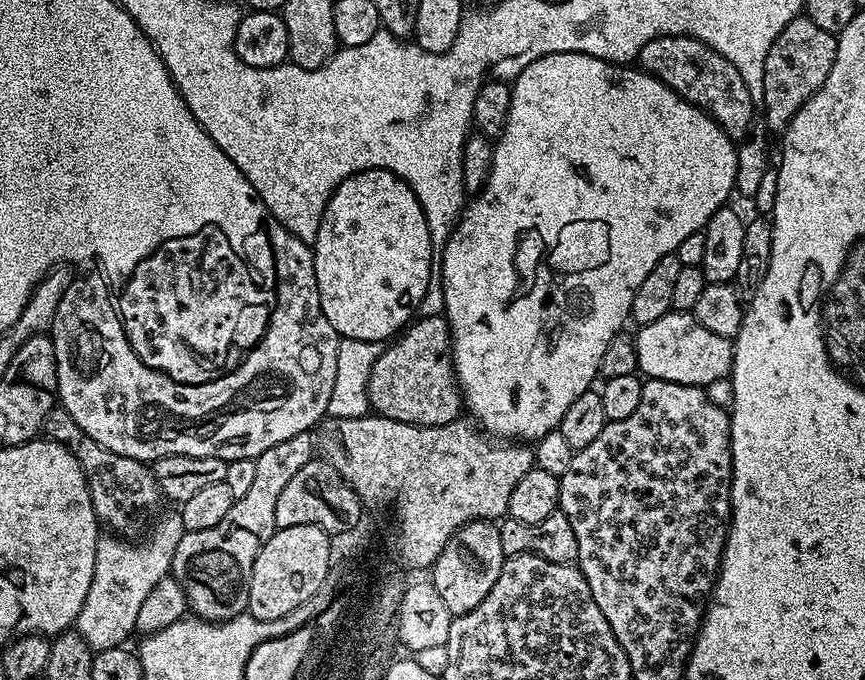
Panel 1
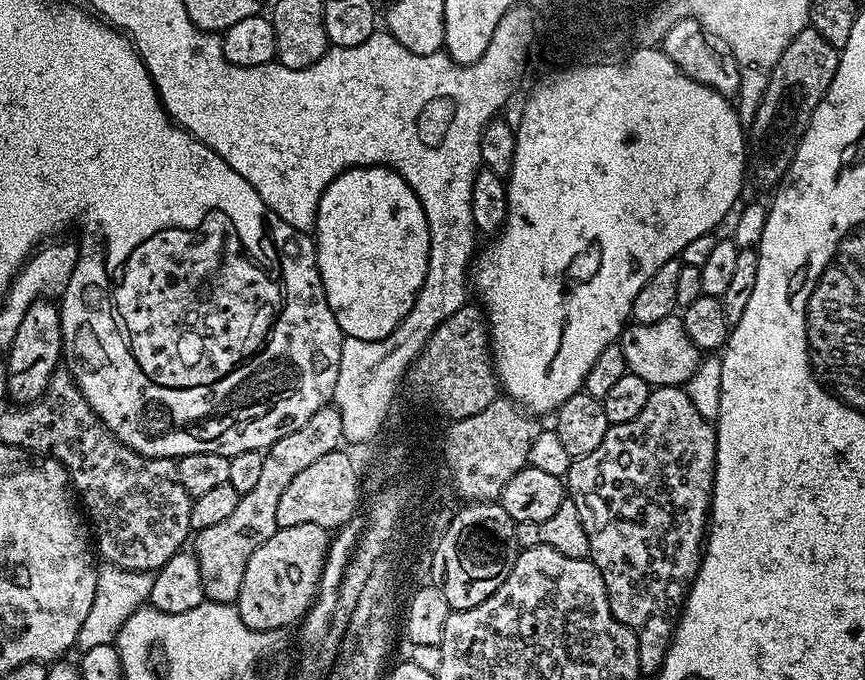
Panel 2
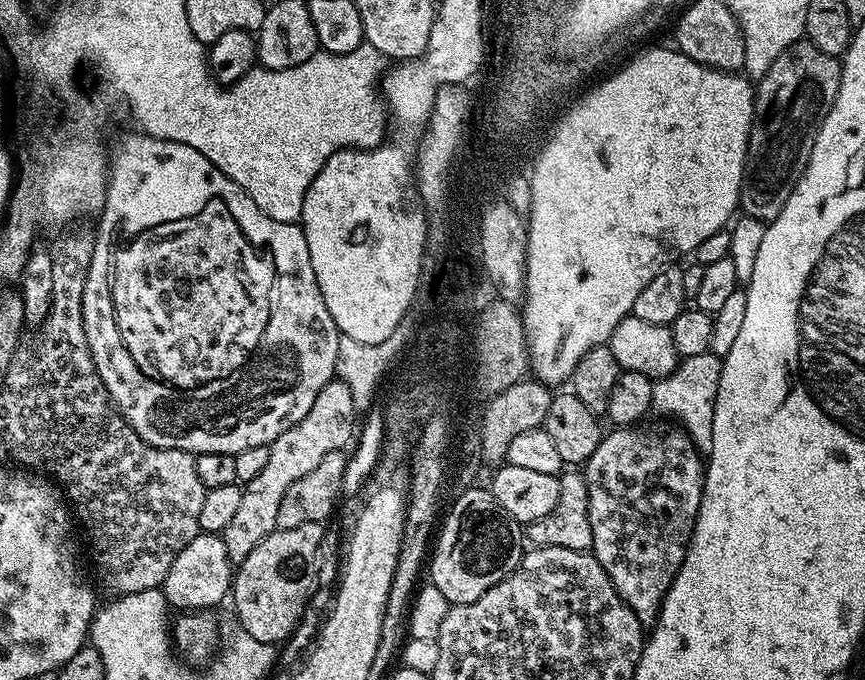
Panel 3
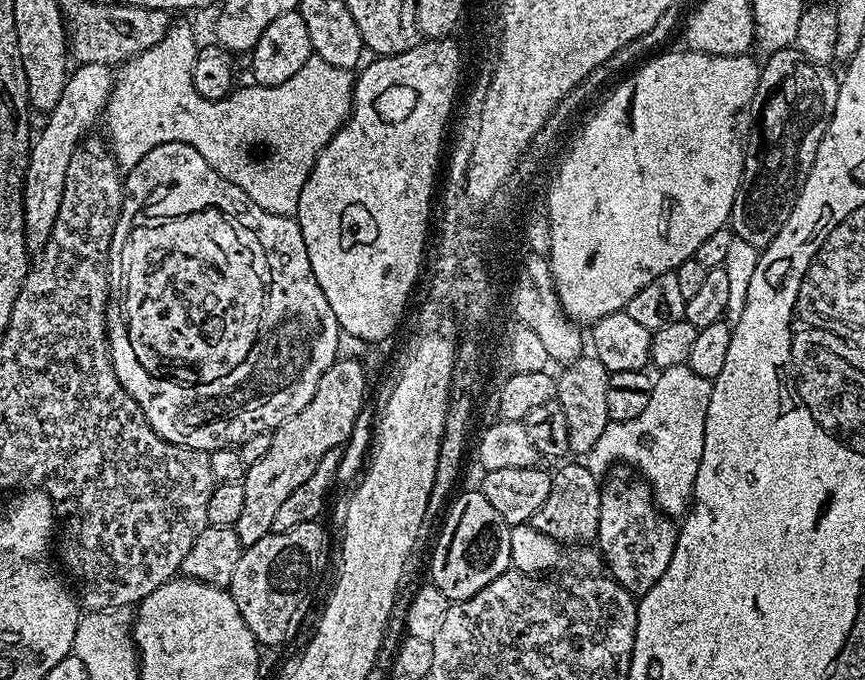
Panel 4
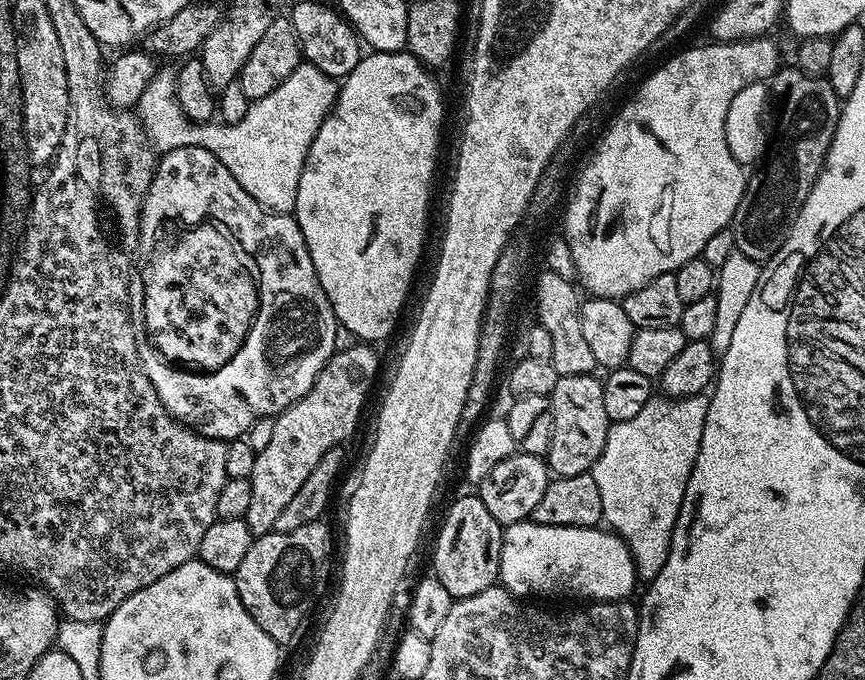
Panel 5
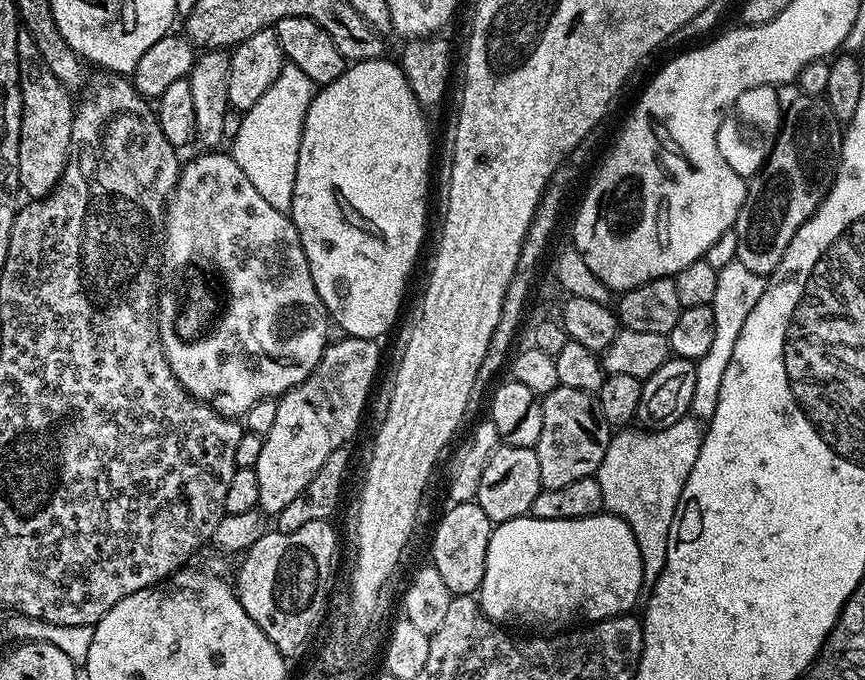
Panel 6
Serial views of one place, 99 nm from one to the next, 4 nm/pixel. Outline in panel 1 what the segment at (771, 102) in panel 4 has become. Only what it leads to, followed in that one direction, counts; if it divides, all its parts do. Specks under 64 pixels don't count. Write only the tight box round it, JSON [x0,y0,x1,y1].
[762,14,837,133]

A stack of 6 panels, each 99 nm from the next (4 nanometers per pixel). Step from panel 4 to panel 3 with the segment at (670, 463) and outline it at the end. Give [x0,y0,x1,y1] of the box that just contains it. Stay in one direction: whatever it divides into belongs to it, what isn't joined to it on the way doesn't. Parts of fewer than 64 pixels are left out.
[652,350,721,454]

